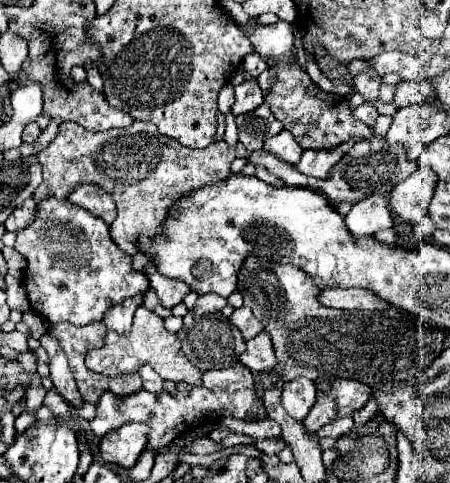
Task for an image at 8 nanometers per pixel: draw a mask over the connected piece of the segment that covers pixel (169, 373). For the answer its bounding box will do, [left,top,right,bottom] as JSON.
[86,305,202,385]

